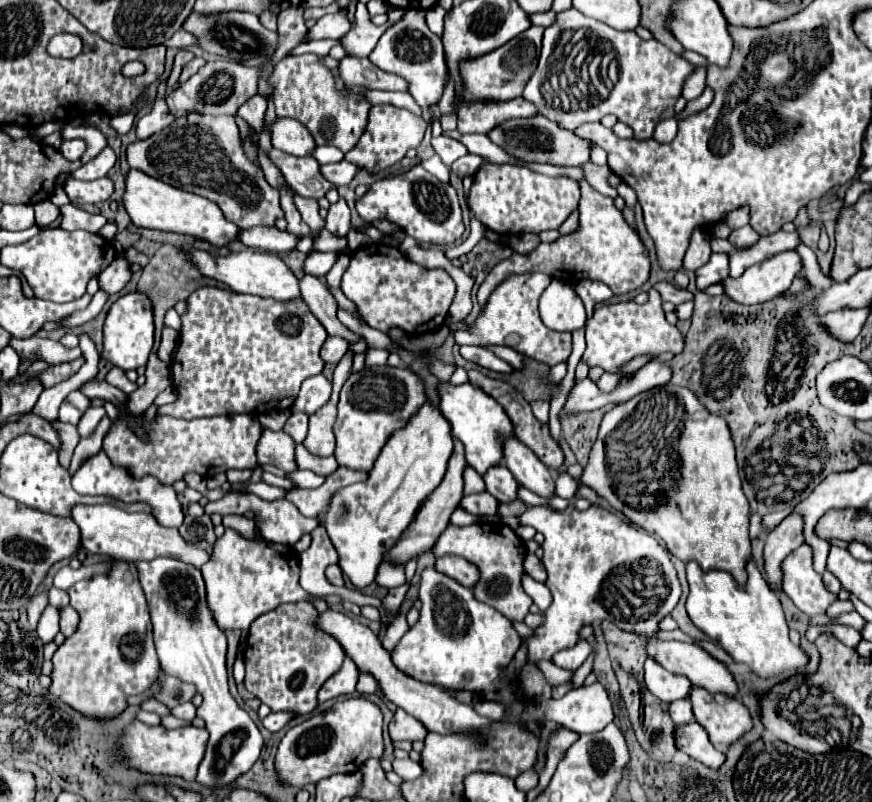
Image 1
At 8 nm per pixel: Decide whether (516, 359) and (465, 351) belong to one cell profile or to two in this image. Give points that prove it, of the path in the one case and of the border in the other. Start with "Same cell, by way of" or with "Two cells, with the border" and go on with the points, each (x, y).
Two cells, with the border (484, 347), (485, 349), (490, 350), (490, 352), (493, 352), (496, 356), (498, 356), (498, 358), (501, 358), (502, 360), (509, 362), (515, 369)

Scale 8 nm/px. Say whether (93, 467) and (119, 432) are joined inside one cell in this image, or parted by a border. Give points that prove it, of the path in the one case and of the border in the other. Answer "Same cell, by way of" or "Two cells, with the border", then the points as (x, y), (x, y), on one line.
Two cells, with the border (102, 451), (109, 456), (110, 462), (114, 466), (129, 471), (132, 478), (142, 479), (147, 475), (151, 475), (154, 478)

